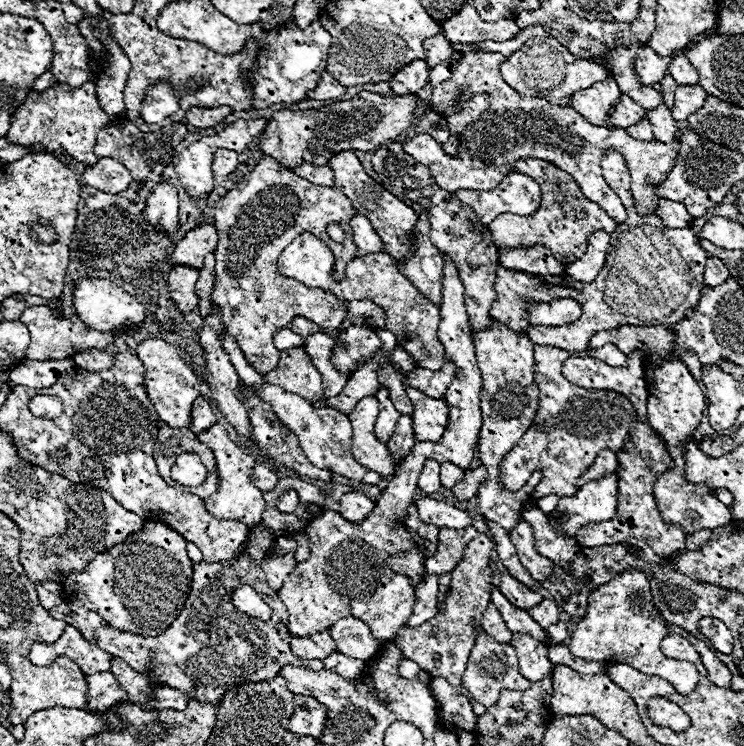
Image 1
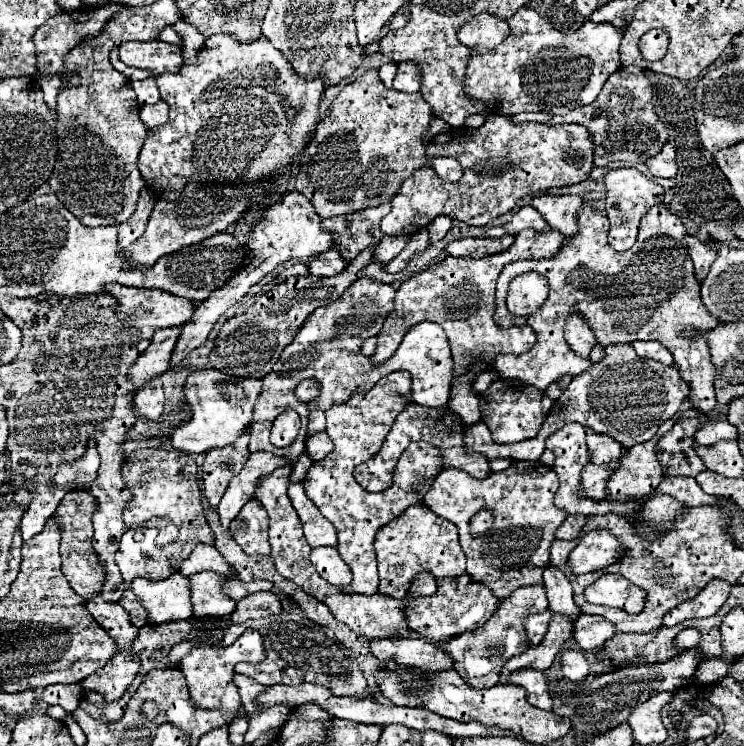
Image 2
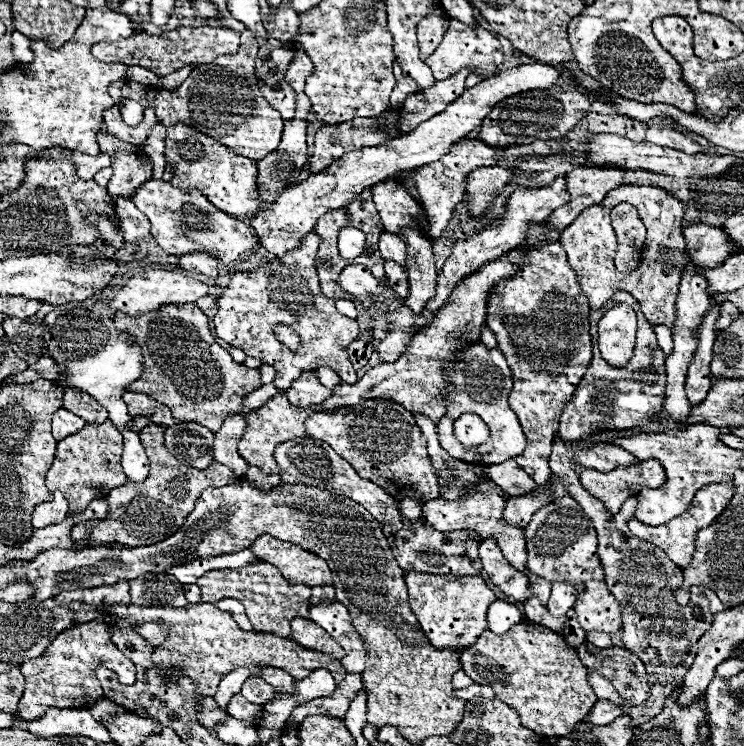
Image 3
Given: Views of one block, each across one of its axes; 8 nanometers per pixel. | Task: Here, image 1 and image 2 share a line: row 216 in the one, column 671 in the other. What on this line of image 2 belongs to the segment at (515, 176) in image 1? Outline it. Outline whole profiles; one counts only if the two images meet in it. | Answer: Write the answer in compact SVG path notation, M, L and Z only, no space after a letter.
M664 478L656 492L670 494L672 498L678 498L680 502L684 502L690 508L704 506L704 504L720 504L720 506L728 504L728 500L724 500L724 498L710 498L710 494L706 494L696 484L694 478Z

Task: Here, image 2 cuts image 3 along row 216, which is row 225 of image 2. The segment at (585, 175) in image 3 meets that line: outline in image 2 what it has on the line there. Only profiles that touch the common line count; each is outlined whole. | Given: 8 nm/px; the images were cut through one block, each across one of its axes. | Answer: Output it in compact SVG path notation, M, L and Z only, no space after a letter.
M540 194L530 200L530 206L542 214L550 228L560 230L566 238L572 238L576 234L576 212L582 206L580 196Z

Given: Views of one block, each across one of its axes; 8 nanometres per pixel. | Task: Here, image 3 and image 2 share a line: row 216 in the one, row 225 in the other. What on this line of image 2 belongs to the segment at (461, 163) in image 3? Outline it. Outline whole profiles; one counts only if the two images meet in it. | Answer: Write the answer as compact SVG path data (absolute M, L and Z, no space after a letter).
M438 216L438 218L434 218L430 224L428 224L428 234L430 234L430 242L434 244L434 242L438 242L438 240L442 240L444 236L446 236L446 232L450 230L450 224L452 220L450 218L446 218L446 216Z

